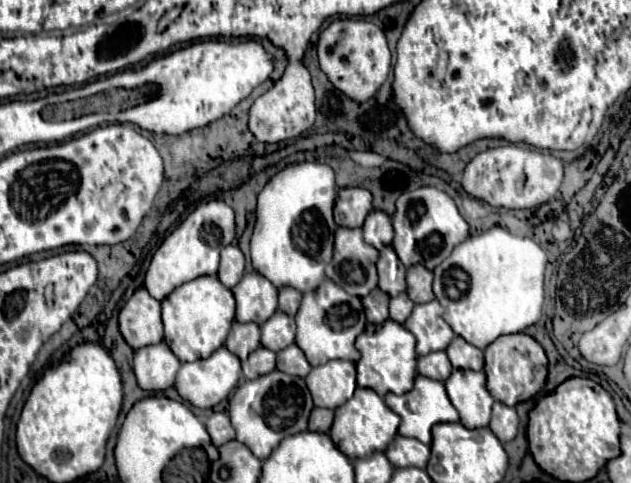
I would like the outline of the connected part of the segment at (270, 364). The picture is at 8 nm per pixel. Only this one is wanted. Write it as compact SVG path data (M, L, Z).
M263 346L253 350L243 364L243 374L249 380L253 380L257 376L263 376L263 374L269 374L273 370L275 370L275 352L267 350Z

